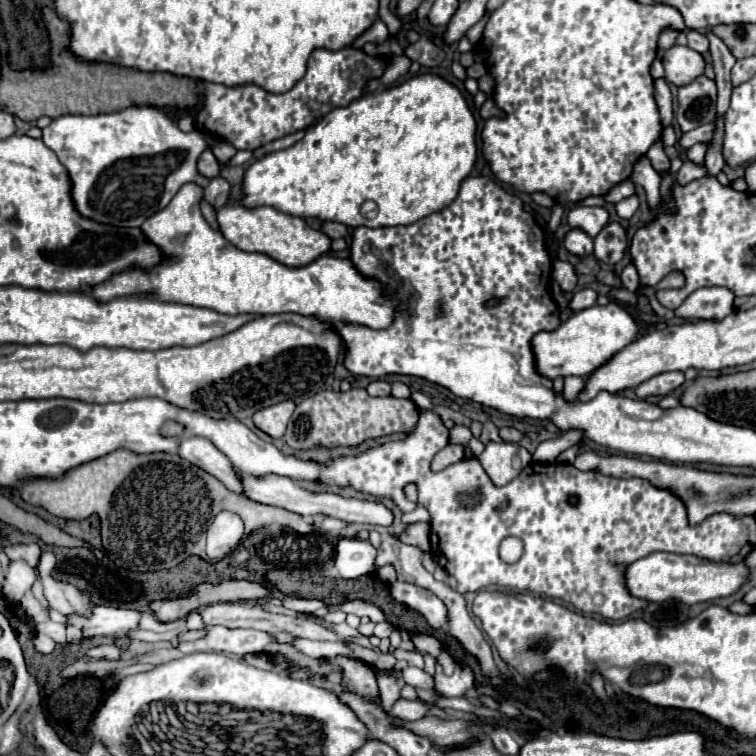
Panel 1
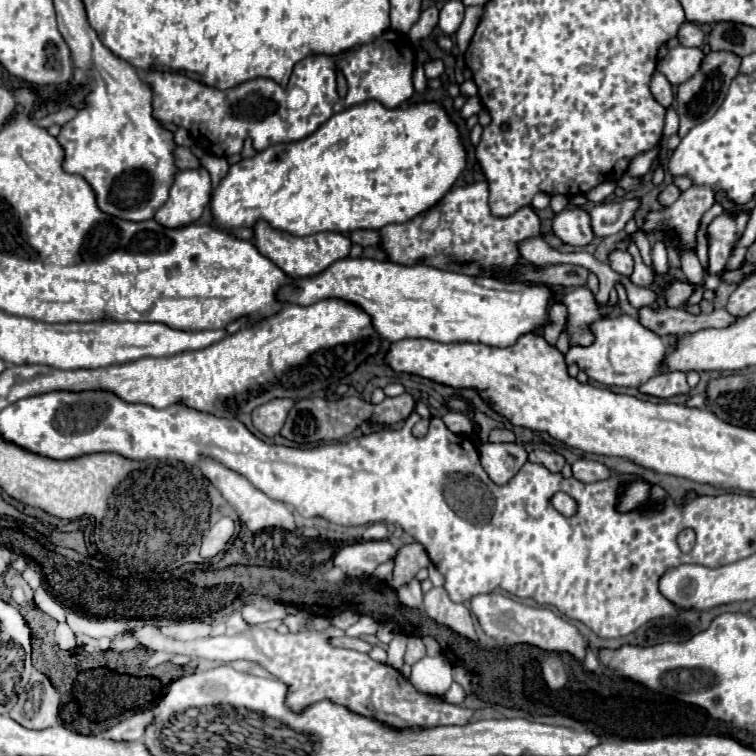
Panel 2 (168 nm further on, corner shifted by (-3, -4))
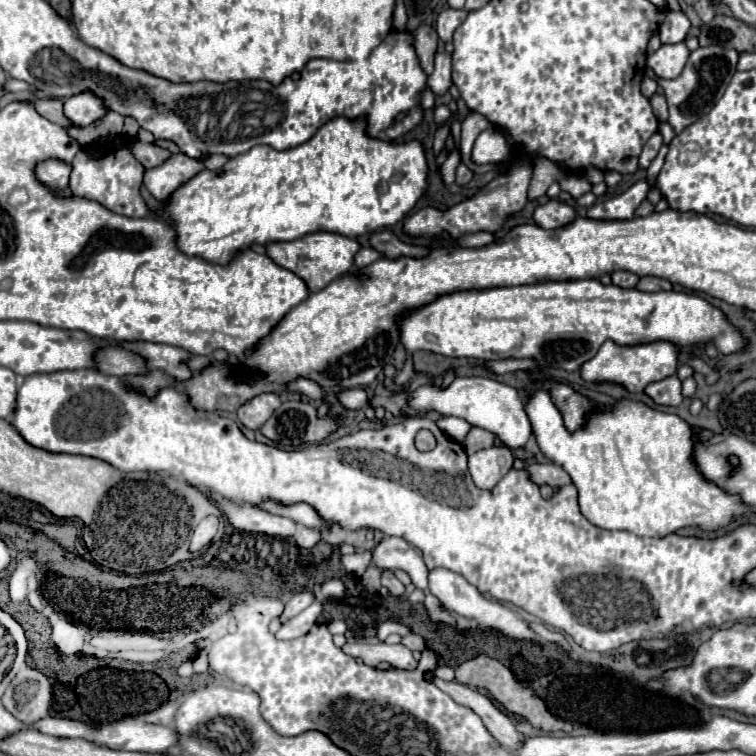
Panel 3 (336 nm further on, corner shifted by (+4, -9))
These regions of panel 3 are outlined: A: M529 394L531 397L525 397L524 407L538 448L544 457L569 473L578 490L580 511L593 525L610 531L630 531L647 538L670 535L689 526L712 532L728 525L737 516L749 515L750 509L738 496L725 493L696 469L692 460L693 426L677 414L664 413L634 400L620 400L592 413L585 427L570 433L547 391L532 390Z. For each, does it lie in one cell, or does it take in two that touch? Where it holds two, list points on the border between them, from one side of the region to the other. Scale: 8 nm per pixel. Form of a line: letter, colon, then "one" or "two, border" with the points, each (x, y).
A: one

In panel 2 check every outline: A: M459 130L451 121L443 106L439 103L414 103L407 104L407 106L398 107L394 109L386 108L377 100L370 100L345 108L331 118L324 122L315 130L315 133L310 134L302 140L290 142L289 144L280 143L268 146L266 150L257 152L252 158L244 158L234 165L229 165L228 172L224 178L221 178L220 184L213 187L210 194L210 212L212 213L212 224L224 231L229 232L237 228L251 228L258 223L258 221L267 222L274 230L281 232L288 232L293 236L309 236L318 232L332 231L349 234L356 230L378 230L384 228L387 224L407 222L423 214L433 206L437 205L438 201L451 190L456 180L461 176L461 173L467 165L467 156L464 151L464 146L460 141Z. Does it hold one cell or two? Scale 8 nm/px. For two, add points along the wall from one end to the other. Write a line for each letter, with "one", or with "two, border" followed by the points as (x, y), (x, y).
A: one

